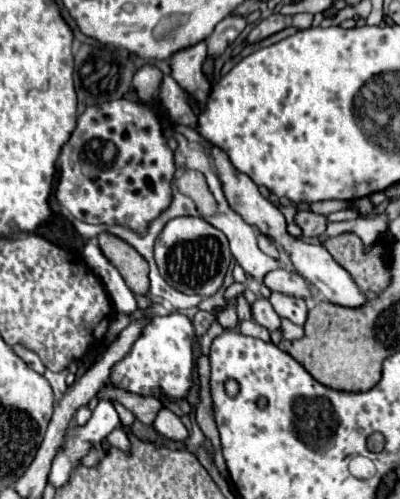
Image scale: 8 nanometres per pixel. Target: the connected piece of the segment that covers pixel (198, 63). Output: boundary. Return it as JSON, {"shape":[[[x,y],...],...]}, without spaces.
{"shape":[[[206,43],[192,45],[188,49],[182,49],[172,55],[170,65],[172,65],[172,77],[174,81],[190,93],[190,97],[196,101],[198,109],[206,109],[208,93],[210,93],[210,83],[206,81],[202,73],[202,63],[206,59]]]}

